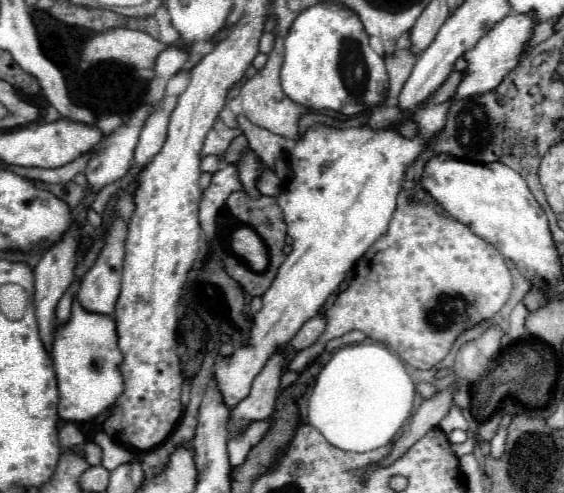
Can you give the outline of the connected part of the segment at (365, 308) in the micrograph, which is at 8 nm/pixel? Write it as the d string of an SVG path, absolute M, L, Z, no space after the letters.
M401 190L397 196L397 208L389 222L387 232L365 252L355 264L355 276L345 292L339 292L335 304L325 312L327 328L319 340L301 350L291 362L291 372L303 372L311 360L315 360L331 338L339 338L351 330L361 330L369 338L387 344L407 364L429 370L439 364L451 350L453 340L473 324L493 318L511 294L511 272L505 258L497 248L475 236L465 224L449 220L423 198L425 192Z

